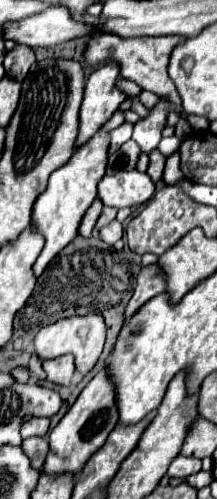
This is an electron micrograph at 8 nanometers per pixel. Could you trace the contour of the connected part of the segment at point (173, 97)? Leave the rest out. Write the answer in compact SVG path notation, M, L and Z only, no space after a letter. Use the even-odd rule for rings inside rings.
M98 35L98 37L90 39L90 43L88 43L86 61L90 65L102 65L102 63L108 63L108 61L120 63L120 75L124 79L130 79L136 85L140 85L142 89L152 91L152 93L168 99L174 105L174 111L182 113L178 91L176 91L174 83L168 79L168 73L166 73L166 65L168 65L170 53L172 53L172 49L180 41L182 41L182 37L178 37L178 35L166 35L166 37L130 37L130 39L120 39L116 35Z

